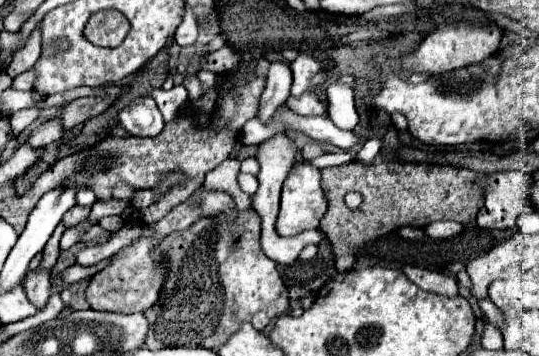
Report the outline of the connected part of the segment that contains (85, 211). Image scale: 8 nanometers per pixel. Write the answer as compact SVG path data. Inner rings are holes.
M75 205L75 207L71 207L65 215L63 215L63 225L65 227L73 227L75 223L81 223L87 215L89 215L89 211L91 211L91 207L79 207L79 205Z

